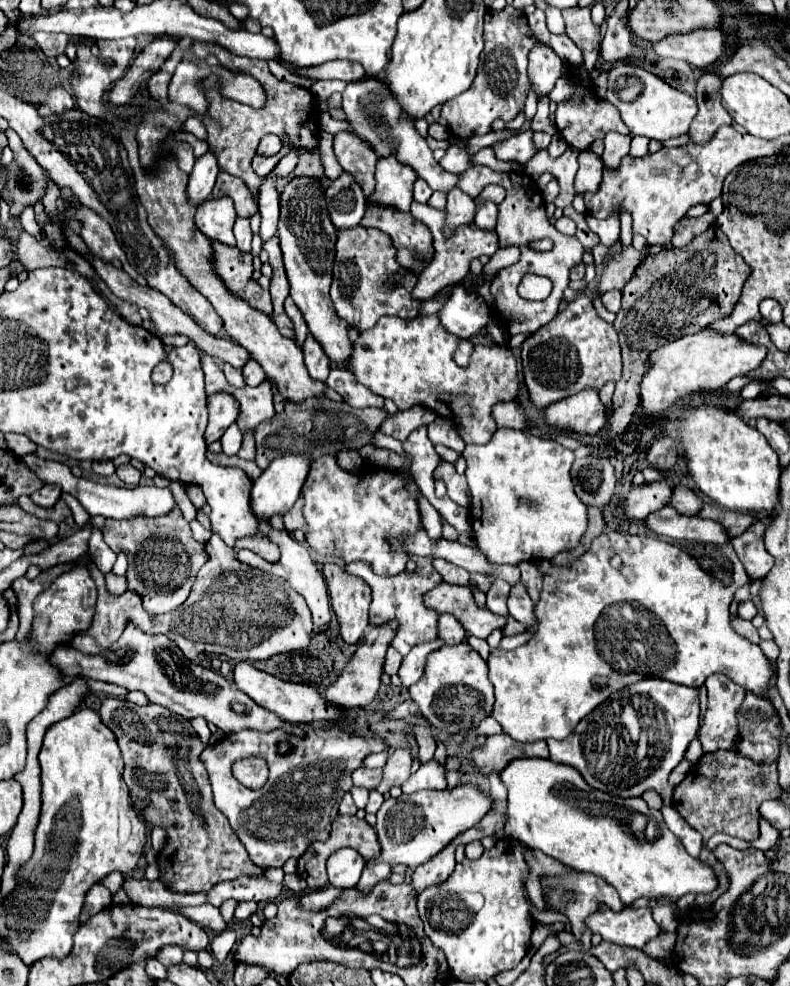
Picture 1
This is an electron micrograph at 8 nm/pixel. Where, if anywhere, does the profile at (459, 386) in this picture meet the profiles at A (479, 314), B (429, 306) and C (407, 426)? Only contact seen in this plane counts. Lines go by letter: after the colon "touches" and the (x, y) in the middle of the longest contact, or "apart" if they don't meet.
A: touches (445, 328)
B: touches (427, 315)
C: touches (422, 406)

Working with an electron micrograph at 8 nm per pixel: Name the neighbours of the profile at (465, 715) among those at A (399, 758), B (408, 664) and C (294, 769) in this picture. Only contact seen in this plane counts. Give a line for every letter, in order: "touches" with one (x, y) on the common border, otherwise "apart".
A: apart
B: touches (425, 665)
C: apart

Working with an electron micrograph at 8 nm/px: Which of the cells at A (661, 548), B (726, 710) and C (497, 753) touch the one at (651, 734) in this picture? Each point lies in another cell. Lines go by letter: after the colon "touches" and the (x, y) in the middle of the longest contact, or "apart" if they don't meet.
A: touches (619, 690)
B: touches (699, 726)
C: touches (548, 748)

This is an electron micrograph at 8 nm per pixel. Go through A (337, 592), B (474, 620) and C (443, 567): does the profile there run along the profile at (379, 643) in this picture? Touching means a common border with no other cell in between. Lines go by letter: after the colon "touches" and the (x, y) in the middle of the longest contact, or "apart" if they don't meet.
A: touches (364, 633)
B: apart
C: apart

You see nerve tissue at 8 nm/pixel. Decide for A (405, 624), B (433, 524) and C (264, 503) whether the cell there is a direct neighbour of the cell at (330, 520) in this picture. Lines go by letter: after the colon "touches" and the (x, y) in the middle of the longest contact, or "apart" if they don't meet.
A: touches (372, 569)
B: touches (421, 513)
C: touches (306, 477)

